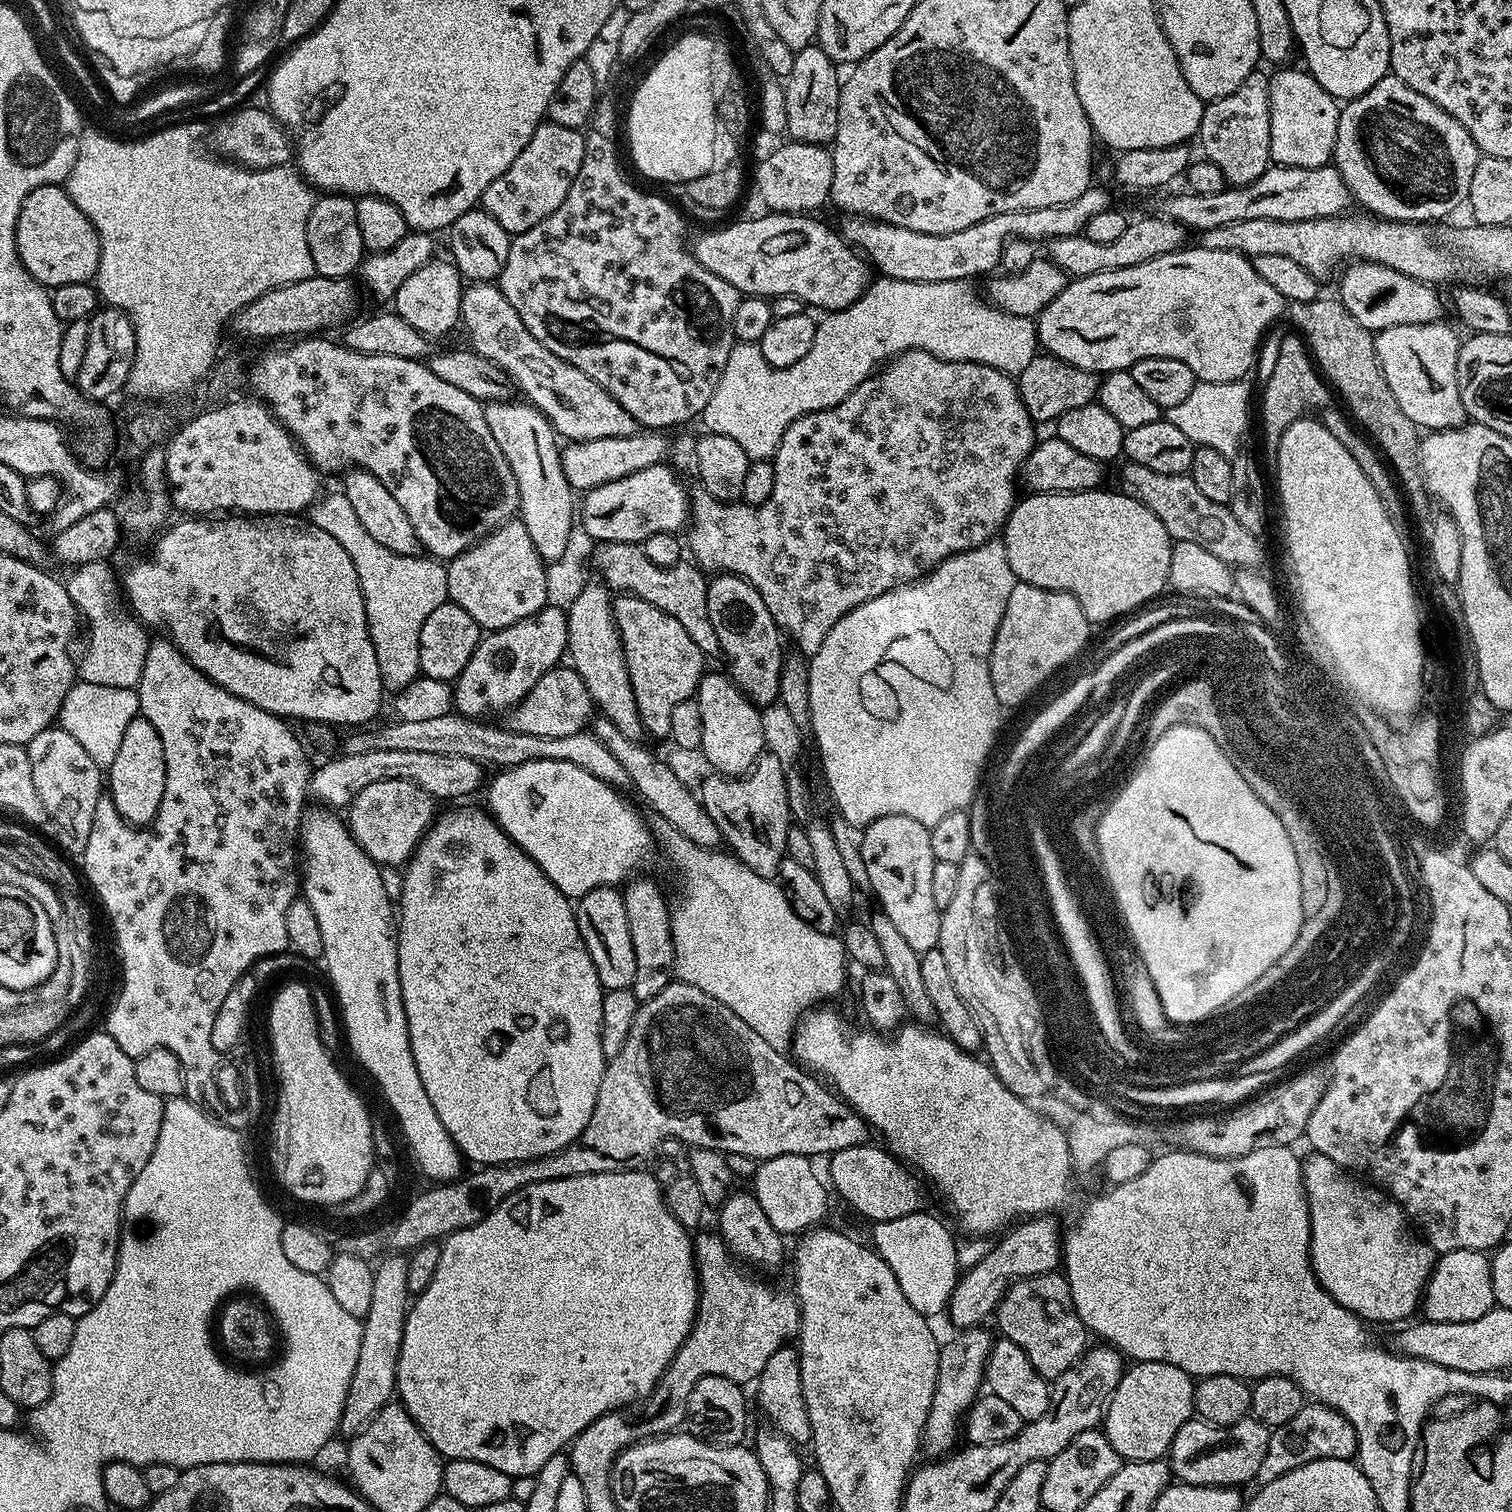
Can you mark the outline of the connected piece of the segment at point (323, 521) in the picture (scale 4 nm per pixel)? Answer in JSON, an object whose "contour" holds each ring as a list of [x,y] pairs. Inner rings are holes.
{"contour":[[[336,490],[327,496],[321,495],[311,508],[307,509],[307,519],[314,526],[326,531],[335,541],[342,544],[342,548],[350,556],[350,562],[354,562],[354,570],[358,570],[358,582],[364,595],[366,606],[366,618],[370,638],[374,642],[374,654],[378,654],[378,670],[384,683],[384,691],[388,694],[400,692],[410,682],[414,682],[421,675],[420,670],[420,635],[422,625],[426,618],[438,610],[448,600],[448,569],[439,559],[429,558],[427,555],[407,556],[406,554],[394,554],[394,550],[388,550],[377,542],[375,538],[362,526],[358,513],[354,506],[350,506],[350,498],[346,498],[343,491]]]}

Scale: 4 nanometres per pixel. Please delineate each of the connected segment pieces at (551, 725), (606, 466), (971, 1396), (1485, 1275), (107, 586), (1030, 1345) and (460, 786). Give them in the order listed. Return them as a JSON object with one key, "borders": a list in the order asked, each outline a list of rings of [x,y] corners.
{"borders":[[[[571,666],[551,668],[533,688],[529,688],[526,698],[518,702],[506,716],[506,727],[518,734],[547,736],[548,738],[565,738],[566,735],[585,731],[594,719],[594,705],[586,682]]],[[[638,430],[626,438],[594,438],[565,443],[560,450],[560,465],[566,474],[566,482],[570,482],[574,490],[587,490],[661,463],[668,452],[668,440],[664,436],[667,435],[660,430]]],[[[977,1326],[974,1328],[966,1328],[955,1333],[956,1337],[953,1338],[949,1344],[945,1343],[940,1350],[940,1357],[938,1358],[938,1378],[936,1379],[936,1389],[934,1390],[934,1398],[932,1399],[932,1405],[930,1406],[930,1414],[926,1418],[926,1426],[924,1427],[924,1434],[922,1437],[922,1448],[926,1453],[929,1452],[929,1457],[932,1458],[940,1458],[945,1454],[953,1451],[954,1445],[952,1444],[956,1440],[956,1435],[959,1437],[962,1432],[962,1421],[965,1419],[966,1413],[969,1408],[971,1408],[972,1403],[976,1401],[976,1399],[981,1395],[982,1385],[984,1384],[984,1367],[986,1366],[986,1362],[988,1361],[988,1355],[990,1354],[990,1350],[992,1349],[992,1345],[994,1343],[994,1336],[991,1336],[988,1332],[983,1332],[985,1329],[983,1327]]],[[[1454,1250],[1443,1253],[1428,1279],[1422,1301],[1423,1319],[1434,1322],[1474,1322],[1495,1305],[1494,1285],[1490,1282],[1491,1259],[1483,1252]]],[[[105,560],[79,565],[71,571],[73,573],[64,584],[77,611],[83,619],[84,616],[87,619],[91,634],[86,654],[78,662],[78,674],[81,680],[102,686],[136,688],[144,670],[150,638],[146,636],[145,627],[135,617],[120,610],[118,576],[115,576],[110,565]]],[[[1059,1271],[1011,1281],[996,1308],[995,1320],[1000,1327],[999,1335],[1018,1345],[1030,1358],[1034,1370],[1049,1382],[1073,1368],[1086,1351],[1086,1329],[1076,1313],[1068,1277]]],[[[375,750],[364,754],[340,754],[337,760],[328,760],[320,769],[313,771],[308,778],[308,790],[311,799],[321,800],[321,805],[332,810],[344,810],[352,803],[352,799],[366,786],[383,780],[409,780],[429,792],[437,801],[456,800],[459,796],[468,796],[471,792],[481,791],[485,783],[485,765],[474,758],[456,757],[454,754],[418,753],[417,751],[403,750]]]]}

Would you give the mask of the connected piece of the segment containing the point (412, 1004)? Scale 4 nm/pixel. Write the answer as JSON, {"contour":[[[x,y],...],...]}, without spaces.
{"contour":[[[456,808],[445,816],[437,815],[403,869],[403,876],[396,937],[400,993],[418,1078],[422,1078],[430,1102],[434,1102],[442,1126],[446,1126],[461,1157],[465,1161],[473,1160],[476,1166],[514,1164],[518,1160],[537,1160],[539,1156],[561,1152],[586,1130],[586,1122],[590,1122],[590,1114],[594,1114],[594,1102],[606,1063],[600,1037],[602,998],[606,990],[600,985],[590,950],[586,950],[586,942],[582,942],[573,901],[546,878],[544,871],[496,825],[487,811],[479,812],[476,808]]]}

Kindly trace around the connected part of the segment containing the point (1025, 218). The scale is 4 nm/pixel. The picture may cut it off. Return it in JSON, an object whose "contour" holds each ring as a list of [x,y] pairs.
{"contour":[[[1093,186],[1086,190],[1086,194],[1074,198],[1072,204],[994,214],[990,218],[982,218],[982,222],[974,222],[974,226],[966,226],[966,230],[957,230],[954,234],[918,234],[902,226],[867,220],[865,216],[848,216],[845,224],[839,225],[838,231],[875,271],[877,268],[880,276],[906,282],[975,281],[976,276],[987,277],[1000,268],[1003,248],[1009,240],[1047,242],[1067,236],[1079,236],[1083,233],[1086,222],[1090,222],[1094,214],[1102,214],[1102,210],[1108,207],[1110,200],[1107,190]]]}

